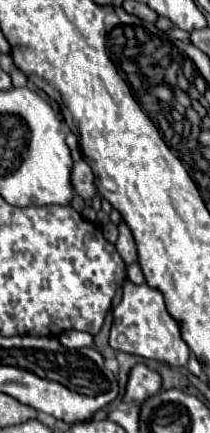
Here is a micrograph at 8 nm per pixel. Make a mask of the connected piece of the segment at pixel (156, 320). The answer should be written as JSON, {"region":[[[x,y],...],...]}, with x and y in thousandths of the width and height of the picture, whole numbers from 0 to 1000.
{"region":[[[624,649],[595,654],[586,691],[538,718],[538,755],[519,792],[548,811],[595,811],[690,829],[757,829],[824,848],[890,848],[910,815],[862,778],[852,741],[833,741],[786,714],[776,681],[748,667],[719,667],[700,654],[633,658]]]}

